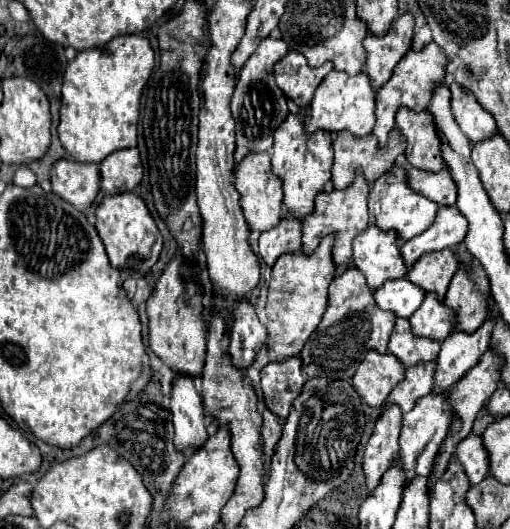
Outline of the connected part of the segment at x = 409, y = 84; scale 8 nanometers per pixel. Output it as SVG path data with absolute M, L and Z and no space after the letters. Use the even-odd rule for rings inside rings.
M429 43L427 47L423 47L421 51L409 51L393 69L391 79L377 91L377 99L375 99L375 137L379 141L379 145L383 147L387 143L387 135L393 129L393 117L397 113L399 107L407 107L415 113L425 111L429 105L429 97L433 97L433 87L445 77L445 53L441 53L441 47L437 43Z

